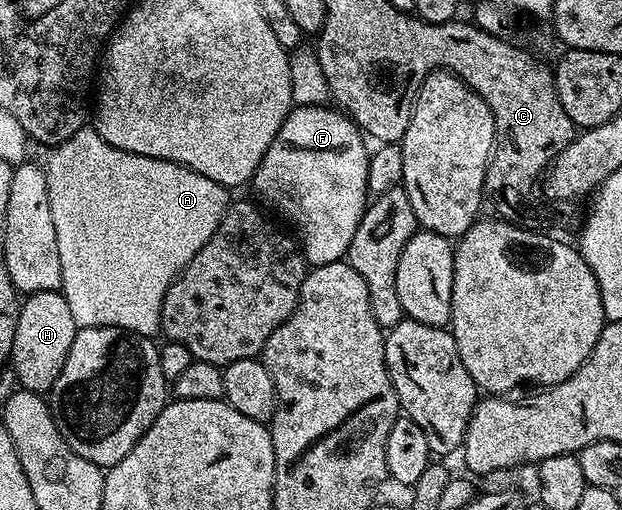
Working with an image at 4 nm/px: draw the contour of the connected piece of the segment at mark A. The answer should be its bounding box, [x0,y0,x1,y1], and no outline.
[45,127,231,338]

